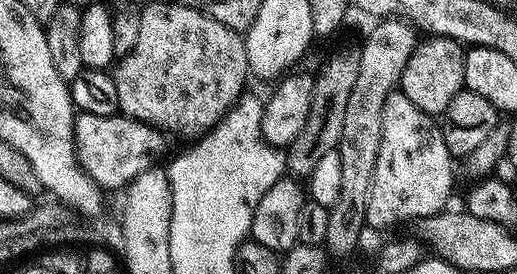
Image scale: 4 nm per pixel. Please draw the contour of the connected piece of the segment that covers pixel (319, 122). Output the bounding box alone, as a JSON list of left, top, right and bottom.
[286,57,356,179]

